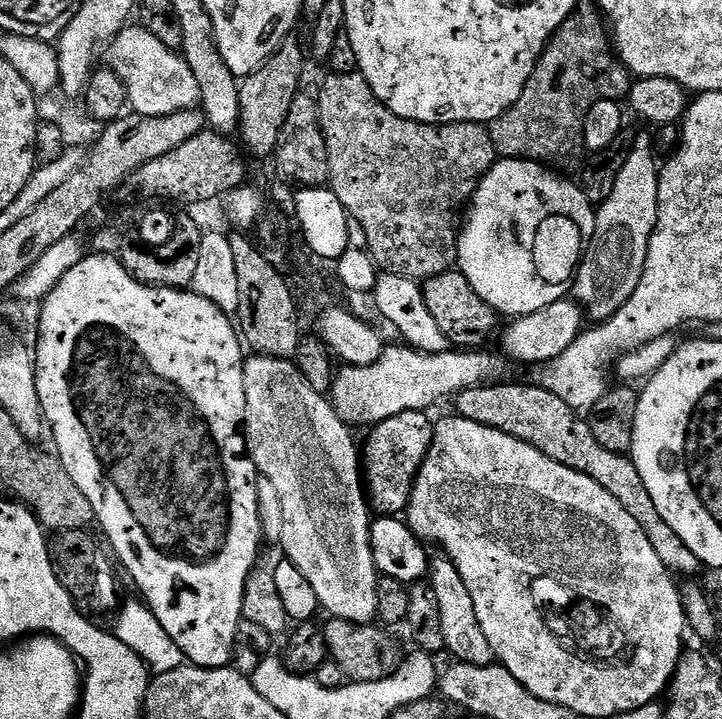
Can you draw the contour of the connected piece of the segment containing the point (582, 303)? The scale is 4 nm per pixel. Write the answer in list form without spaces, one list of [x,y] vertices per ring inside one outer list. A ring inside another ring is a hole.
[[[637,135],[633,139],[618,182],[614,182],[614,190],[610,190],[610,198],[596,208],[596,224],[590,229],[590,239],[576,267],[570,296],[592,322],[606,321],[622,310],[642,278],[648,243],[658,222],[660,173],[652,144],[654,148],[653,137],[651,140],[648,136]]]

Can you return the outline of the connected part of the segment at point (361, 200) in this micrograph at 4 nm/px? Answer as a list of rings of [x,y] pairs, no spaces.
[[[359,71],[350,74],[328,74],[324,80],[324,85],[318,91],[316,108],[320,112],[320,129],[326,138],[326,154],[328,155],[328,184],[332,193],[342,202],[342,206],[348,211],[349,217],[356,220],[365,230],[367,247],[366,251],[372,257],[373,263],[381,273],[390,275],[402,275],[406,279],[423,282],[434,278],[443,272],[453,271],[456,259],[456,242],[458,239],[458,220],[456,224],[456,215],[471,201],[476,194],[476,186],[491,170],[492,165],[496,163],[498,157],[494,150],[492,133],[485,125],[475,124],[474,122],[458,122],[457,124],[423,124],[402,118],[394,114],[381,102],[377,96],[370,90],[366,78],[361,76]]]

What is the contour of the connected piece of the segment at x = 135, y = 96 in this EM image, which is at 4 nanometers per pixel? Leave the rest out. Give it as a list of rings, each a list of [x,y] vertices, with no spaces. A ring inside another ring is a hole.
[[[125,26],[106,49],[106,64],[126,86],[131,111],[138,116],[165,116],[195,109],[200,103],[194,70],[175,48],[168,48],[154,34],[139,26]]]

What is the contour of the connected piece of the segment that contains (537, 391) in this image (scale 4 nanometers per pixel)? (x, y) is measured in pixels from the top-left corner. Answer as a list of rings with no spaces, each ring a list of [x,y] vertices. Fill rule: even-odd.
[[[508,383],[482,384],[479,388],[467,388],[456,393],[454,397],[455,415],[466,418],[470,422],[478,422],[482,426],[490,426],[494,430],[502,430],[506,434],[534,446],[534,450],[542,450],[542,454],[546,454],[546,458],[554,458],[554,462],[562,462],[562,466],[570,466],[570,470],[585,472],[587,476],[594,478],[594,482],[598,482],[598,486],[602,486],[602,490],[610,490],[610,494],[614,494],[614,498],[618,498],[618,502],[622,502],[622,507],[634,517],[638,526],[642,526],[642,530],[646,530],[646,538],[650,538],[650,546],[654,546],[658,558],[662,558],[662,566],[666,566],[668,571],[677,577],[696,578],[696,575],[702,572],[700,560],[680,541],[678,534],[674,534],[674,530],[670,530],[670,526],[666,526],[666,522],[658,514],[658,510],[652,504],[650,490],[646,490],[646,486],[642,482],[642,474],[638,474],[636,463],[627,455],[619,456],[598,446],[594,434],[590,434],[587,419],[581,418],[573,408],[566,406],[566,402],[562,402],[562,398],[558,398],[558,394],[541,388],[535,383],[532,383],[533,385]]]

